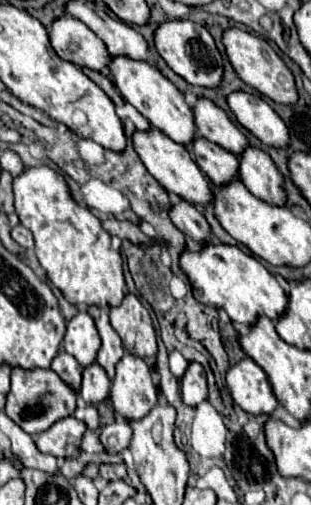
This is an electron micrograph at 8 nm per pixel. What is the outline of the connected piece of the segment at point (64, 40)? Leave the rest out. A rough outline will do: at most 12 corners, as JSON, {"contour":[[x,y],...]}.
{"contour":[[57,18],[55,52],[81,68],[109,72],[105,42],[81,20]]}

